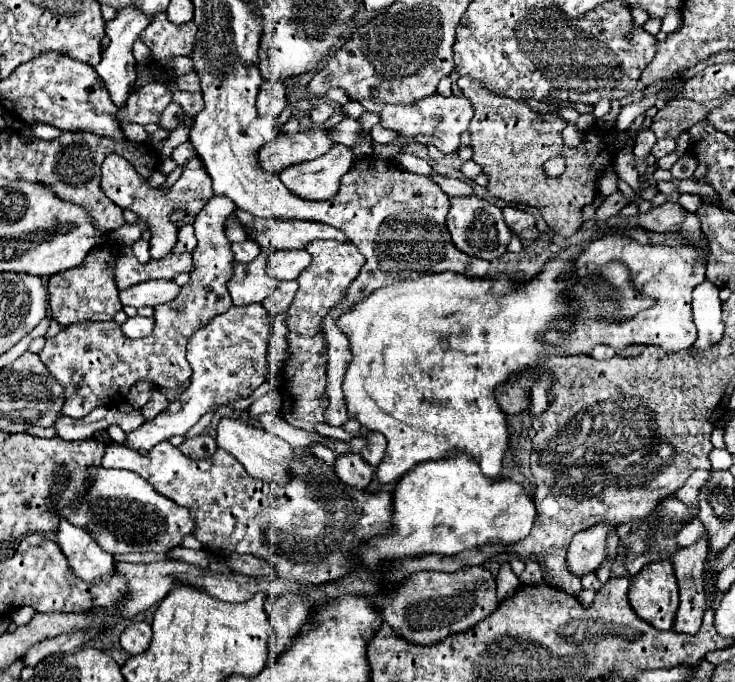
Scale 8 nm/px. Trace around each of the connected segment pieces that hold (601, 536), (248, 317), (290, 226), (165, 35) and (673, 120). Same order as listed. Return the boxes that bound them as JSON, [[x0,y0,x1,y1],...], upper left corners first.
[[568,522,616,576],[122,304,272,450],[254,220,348,250],[140,14,196,66],[652,100,708,140]]

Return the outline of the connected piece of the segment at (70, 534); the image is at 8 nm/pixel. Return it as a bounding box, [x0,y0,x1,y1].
[58,520,114,582]

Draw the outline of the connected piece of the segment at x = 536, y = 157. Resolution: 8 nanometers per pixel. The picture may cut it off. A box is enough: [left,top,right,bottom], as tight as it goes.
[458,76,616,236]

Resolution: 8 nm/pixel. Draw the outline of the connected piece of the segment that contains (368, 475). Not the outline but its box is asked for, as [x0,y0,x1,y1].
[336,454,374,490]

